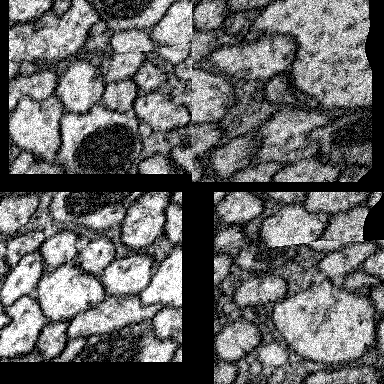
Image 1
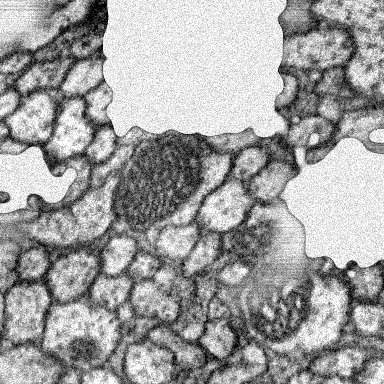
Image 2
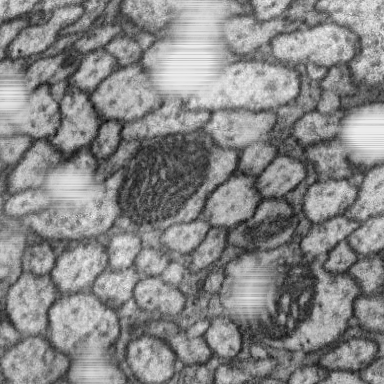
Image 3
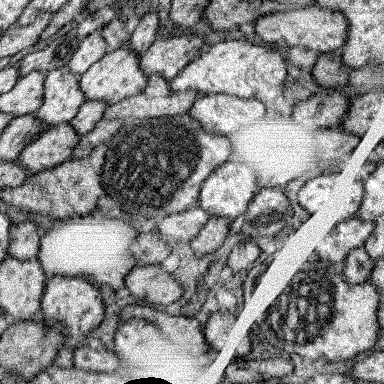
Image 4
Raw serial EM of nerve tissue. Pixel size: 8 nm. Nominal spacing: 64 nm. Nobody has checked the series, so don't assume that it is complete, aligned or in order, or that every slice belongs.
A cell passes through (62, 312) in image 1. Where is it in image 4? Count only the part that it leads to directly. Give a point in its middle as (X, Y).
(115, 77)

